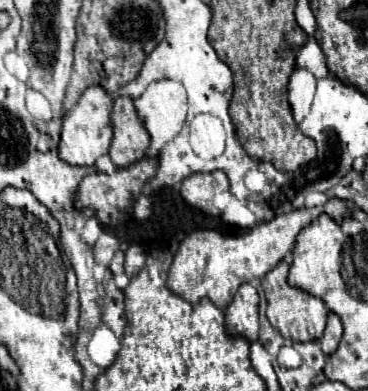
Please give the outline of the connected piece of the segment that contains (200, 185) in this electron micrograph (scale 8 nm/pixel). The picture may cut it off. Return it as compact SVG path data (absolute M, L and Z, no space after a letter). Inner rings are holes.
M223 171L211 173L195 173L181 183L181 197L195 209L211 215L219 215L217 207L213 205L213 197L221 191L229 189L229 179Z

